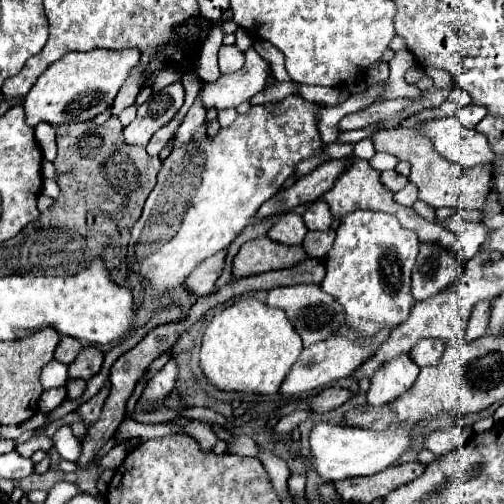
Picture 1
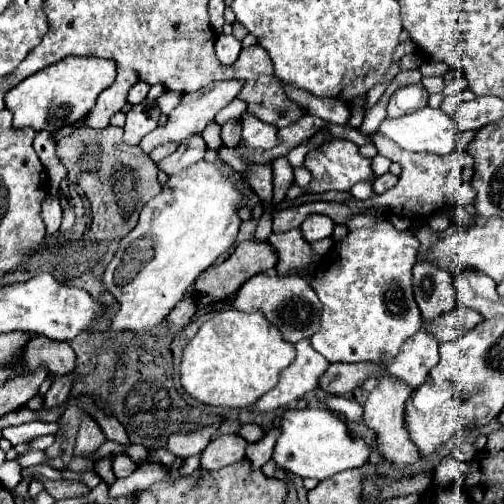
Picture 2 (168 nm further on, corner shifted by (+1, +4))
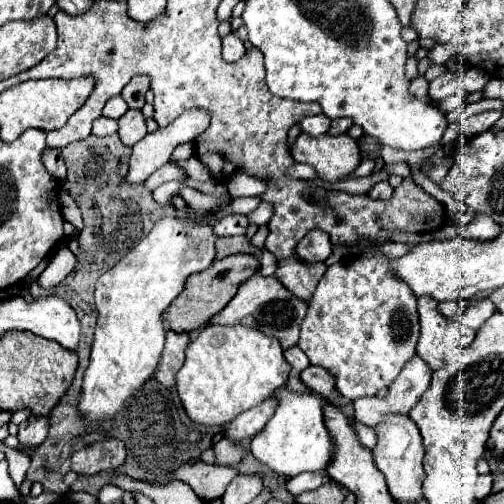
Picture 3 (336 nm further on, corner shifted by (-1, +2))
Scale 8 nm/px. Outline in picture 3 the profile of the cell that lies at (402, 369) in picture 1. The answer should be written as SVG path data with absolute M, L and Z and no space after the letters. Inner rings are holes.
M398 413L386 415L384 421L376 425L376 437L378 437L378 443L372 449L374 463L384 473L392 497L398 503L422 499L422 483L424 483L422 459L426 451L416 423L408 415L398 415Z

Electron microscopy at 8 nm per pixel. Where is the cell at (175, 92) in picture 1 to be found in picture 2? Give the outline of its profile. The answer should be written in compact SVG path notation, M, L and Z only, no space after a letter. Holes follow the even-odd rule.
M146 99L140 105L134 105L128 113L126 113L126 125L124 125L124 137L122 141L126 145L138 145L138 141L150 133L152 129L158 127L158 117L160 111L156 107L154 101Z

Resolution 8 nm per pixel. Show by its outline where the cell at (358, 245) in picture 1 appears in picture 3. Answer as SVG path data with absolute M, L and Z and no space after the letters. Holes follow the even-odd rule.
M374 247L374 251L370 251L366 257L358 257L348 265L338 261L326 269L308 303L308 313L302 323L298 347L308 355L312 365L328 369L338 379L336 389L340 391L340 395L358 399L376 395L382 387L388 387L390 381L396 379L404 363L416 353L418 335L420 323L412 289L402 279L396 279L396 275L392 273L392 259L386 257L378 247Z

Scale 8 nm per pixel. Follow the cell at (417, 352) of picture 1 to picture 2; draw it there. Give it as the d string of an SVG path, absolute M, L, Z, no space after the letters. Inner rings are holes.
M420 329L402 345L400 355L394 361L406 363L392 363L386 373L392 379L402 381L412 389L418 389L422 383L426 383L432 367L438 363L438 343L430 333Z

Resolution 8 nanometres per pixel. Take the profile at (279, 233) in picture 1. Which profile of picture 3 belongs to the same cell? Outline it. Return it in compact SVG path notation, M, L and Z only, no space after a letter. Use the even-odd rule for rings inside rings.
M294 253L290 259L276 261L276 273L274 277L288 287L296 297L308 301L312 297L312 291L316 289L316 283L322 279L326 271L324 263L306 263L300 261L300 257Z

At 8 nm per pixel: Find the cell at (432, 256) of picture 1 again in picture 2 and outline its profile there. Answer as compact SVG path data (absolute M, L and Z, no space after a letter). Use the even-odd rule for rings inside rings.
M416 263L412 275L414 297L426 323L456 307L456 293L450 273L440 271L436 265L430 263Z

